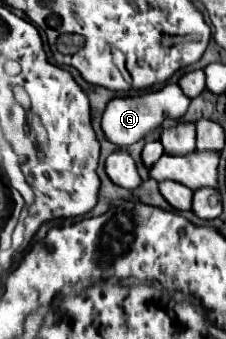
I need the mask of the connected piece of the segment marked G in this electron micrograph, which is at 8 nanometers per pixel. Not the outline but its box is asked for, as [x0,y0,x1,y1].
[101,84,191,148]

